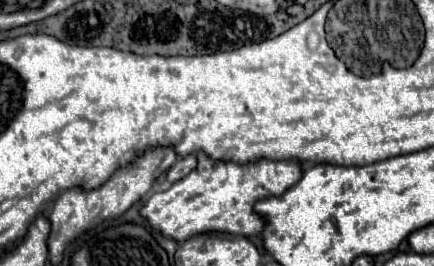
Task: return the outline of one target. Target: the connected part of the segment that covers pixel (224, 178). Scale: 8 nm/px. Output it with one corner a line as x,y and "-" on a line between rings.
196,153
196,157
198,167
190,175
186,175
186,179
176,181
170,189
162,193
150,195
140,209
140,215
148,219
154,231
178,243
210,231
222,231
244,237
258,235
262,231
264,221
254,213
254,203
266,197
282,195
302,177
302,167
298,161
260,159
256,163
238,165
214,161
206,153

